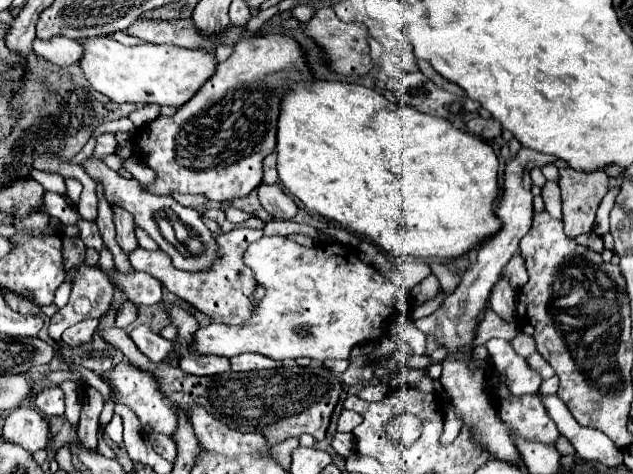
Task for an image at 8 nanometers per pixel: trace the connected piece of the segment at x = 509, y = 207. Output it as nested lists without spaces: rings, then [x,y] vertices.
[[[522,147],[506,163],[506,171],[504,171],[504,193],[502,193],[502,199],[500,199],[500,203],[496,207],[496,215],[502,221],[502,229],[496,233],[496,237],[492,237],[490,241],[486,241],[486,245],[482,245],[478,249],[476,261],[462,275],[460,287],[452,295],[448,295],[446,301],[432,315],[414,321],[416,329],[420,329],[424,335],[436,335],[436,341],[440,345],[448,347],[450,353],[458,351],[462,345],[468,345],[474,339],[476,317],[486,307],[490,291],[496,285],[496,281],[500,279],[502,269],[512,259],[512,255],[518,253],[518,243],[526,235],[526,231],[530,229],[530,223],[532,223],[532,193],[530,193],[532,181],[530,181],[530,169],[532,167],[544,167],[544,165],[548,165],[552,161],[556,161],[552,155],[542,155],[538,151]]]

